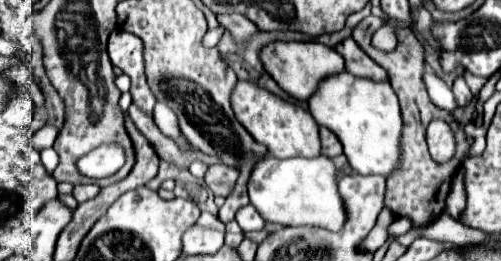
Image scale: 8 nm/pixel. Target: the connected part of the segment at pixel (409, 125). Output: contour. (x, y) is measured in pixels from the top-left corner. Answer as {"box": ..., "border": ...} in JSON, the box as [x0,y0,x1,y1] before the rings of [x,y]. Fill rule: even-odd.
{"box":[352,16,470,228],"border":[[[368,16],[364,18],[352,32],[352,38],[360,44],[360,48],[382,68],[386,68],[388,76],[390,76],[390,84],[400,100],[400,108],[402,108],[402,118],[404,118],[404,134],[402,134],[402,168],[398,172],[394,172],[388,180],[386,180],[386,196],[384,196],[384,206],[396,214],[396,216],[406,216],[412,220],[412,228],[426,228],[430,222],[434,222],[446,208],[446,198],[450,194],[450,186],[452,186],[452,178],[454,174],[460,170],[464,158],[468,156],[470,150],[470,142],[466,138],[464,132],[464,124],[460,124],[452,112],[442,110],[438,106],[432,104],[432,100],[428,98],[426,86],[424,86],[424,64],[426,64],[426,50],[422,46],[422,42],[412,34],[412,30],[398,30],[398,46],[392,54],[386,54],[382,50],[376,50],[370,44],[370,38],[374,34],[374,30],[378,30],[382,26],[382,18],[376,16]],[[432,118],[444,118],[456,136],[456,158],[446,162],[446,164],[434,164],[434,160],[428,154],[426,148],[426,126]]]}

